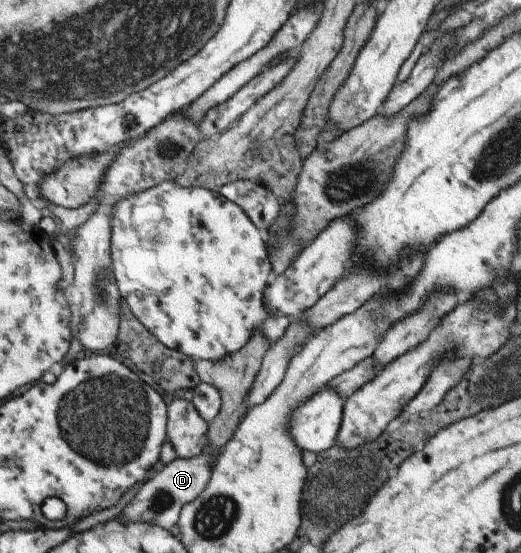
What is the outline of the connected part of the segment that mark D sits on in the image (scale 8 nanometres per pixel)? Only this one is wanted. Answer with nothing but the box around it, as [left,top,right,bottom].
[118,443,213,530]

